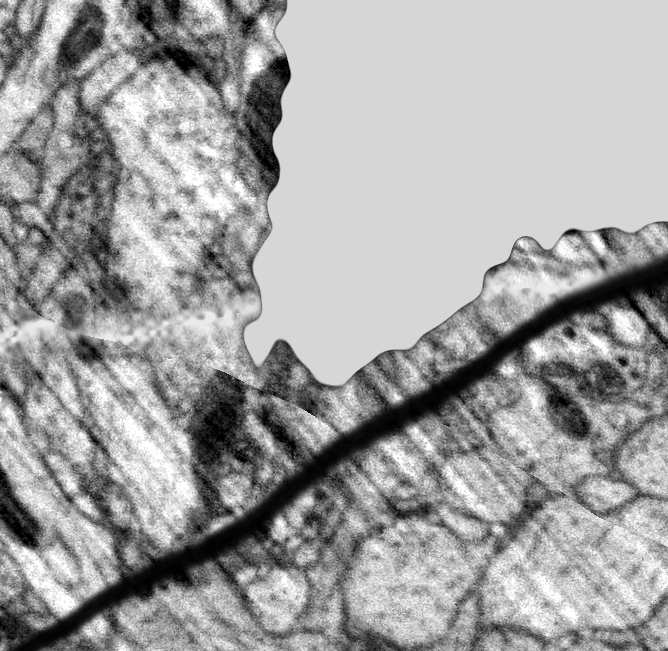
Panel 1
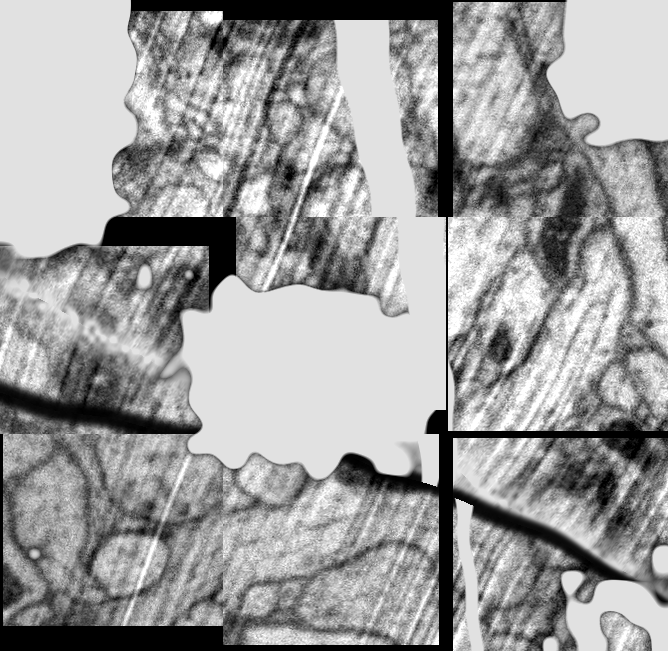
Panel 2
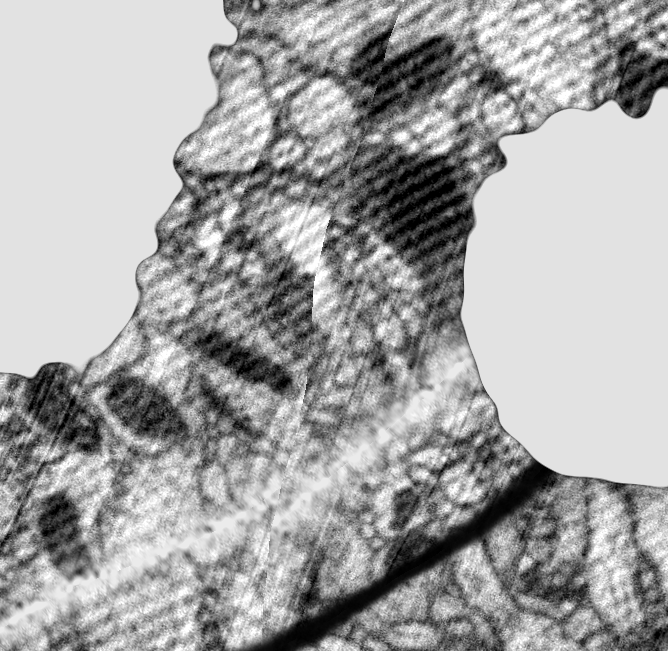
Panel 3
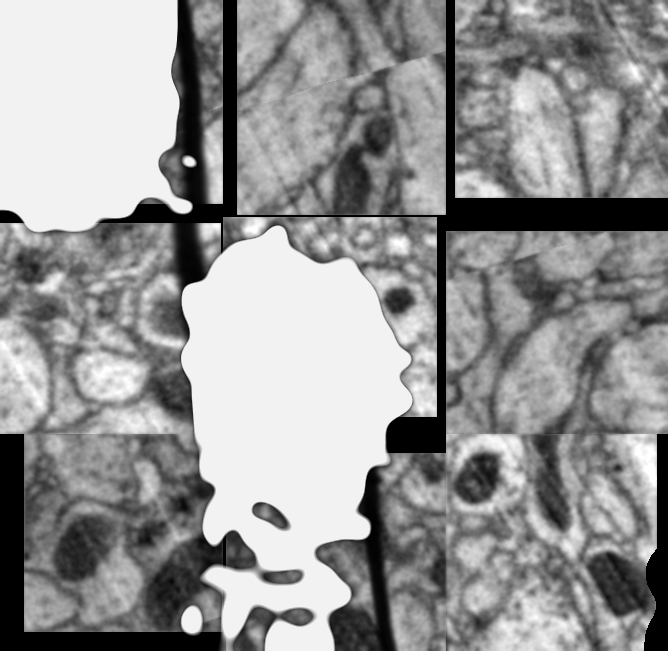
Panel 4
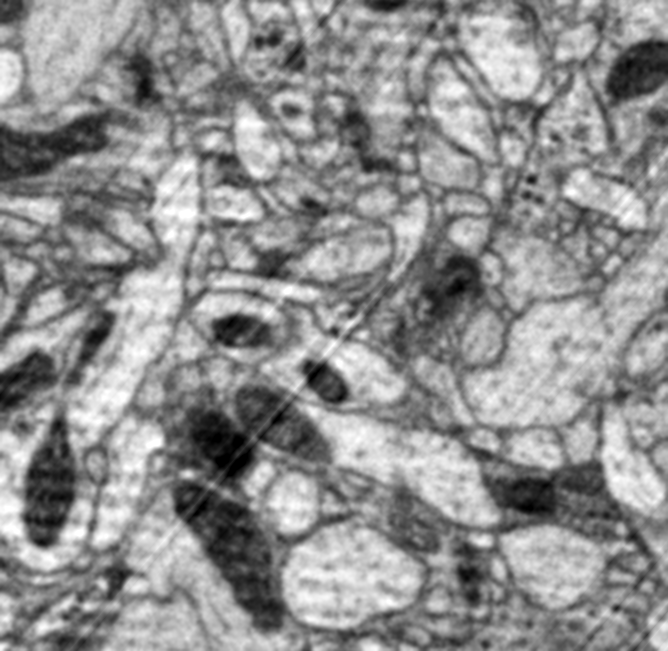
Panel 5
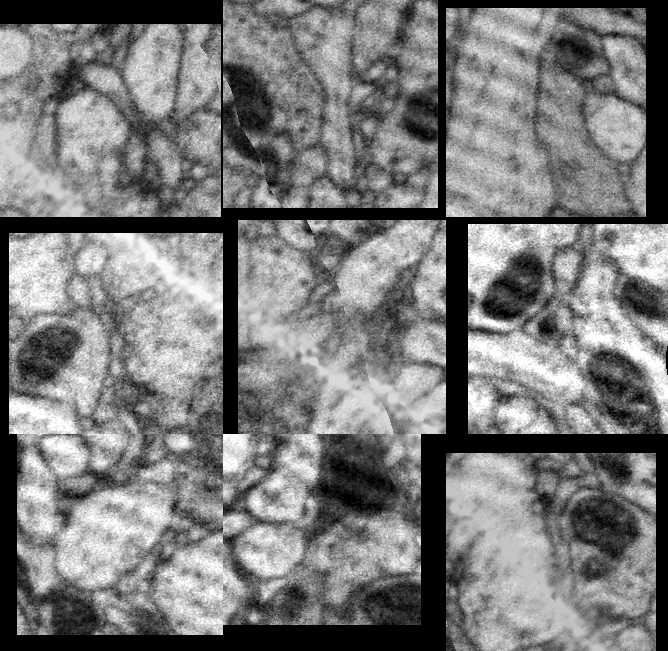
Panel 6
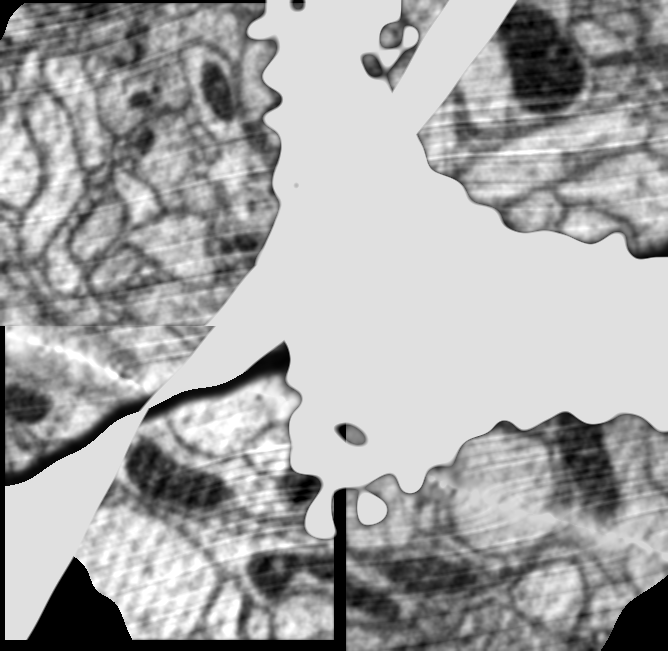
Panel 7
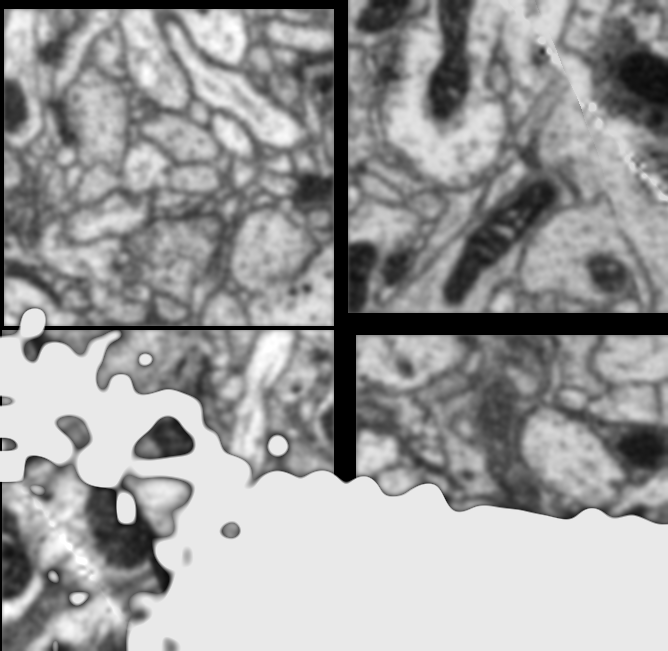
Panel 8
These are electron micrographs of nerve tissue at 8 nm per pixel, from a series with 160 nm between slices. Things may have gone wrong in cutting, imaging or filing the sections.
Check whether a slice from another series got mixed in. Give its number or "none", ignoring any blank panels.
none

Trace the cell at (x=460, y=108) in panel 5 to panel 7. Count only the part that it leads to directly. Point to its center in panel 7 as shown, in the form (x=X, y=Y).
(x=66, y=76)

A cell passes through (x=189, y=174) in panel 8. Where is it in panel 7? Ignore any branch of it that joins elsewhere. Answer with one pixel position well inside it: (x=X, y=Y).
(x=106, y=278)

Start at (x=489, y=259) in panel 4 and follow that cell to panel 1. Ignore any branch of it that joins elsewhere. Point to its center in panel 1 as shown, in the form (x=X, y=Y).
(x=598, y=494)

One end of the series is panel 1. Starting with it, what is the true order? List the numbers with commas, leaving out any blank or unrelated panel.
1, 2, 4, 3, 6, 7, 8, 5

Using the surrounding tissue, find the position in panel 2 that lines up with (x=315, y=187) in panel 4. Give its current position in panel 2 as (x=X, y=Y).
(x=524, y=268)

